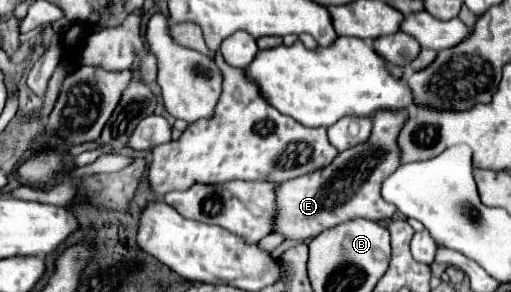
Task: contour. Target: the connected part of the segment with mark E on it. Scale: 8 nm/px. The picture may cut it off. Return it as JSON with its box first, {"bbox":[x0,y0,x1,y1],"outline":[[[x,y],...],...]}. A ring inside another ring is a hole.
{"bbox":[274,110,410,240],"outline":[[[376,110],[372,114],[372,132],[368,142],[340,152],[330,164],[300,178],[276,186],[276,218],[274,230],[286,240],[310,240],[322,230],[352,218],[386,220],[392,218],[396,208],[380,196],[382,180],[400,166],[398,134],[410,110]],[[352,192],[352,194],[350,194]]]}

